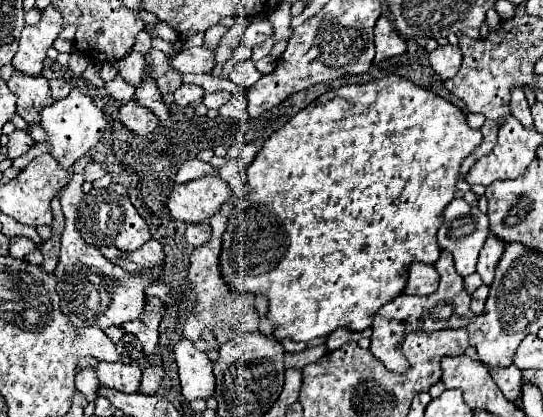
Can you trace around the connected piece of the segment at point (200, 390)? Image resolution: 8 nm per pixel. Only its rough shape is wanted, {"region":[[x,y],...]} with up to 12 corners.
{"region":[[187,339],[175,345],[183,397],[209,399],[213,363]]}

